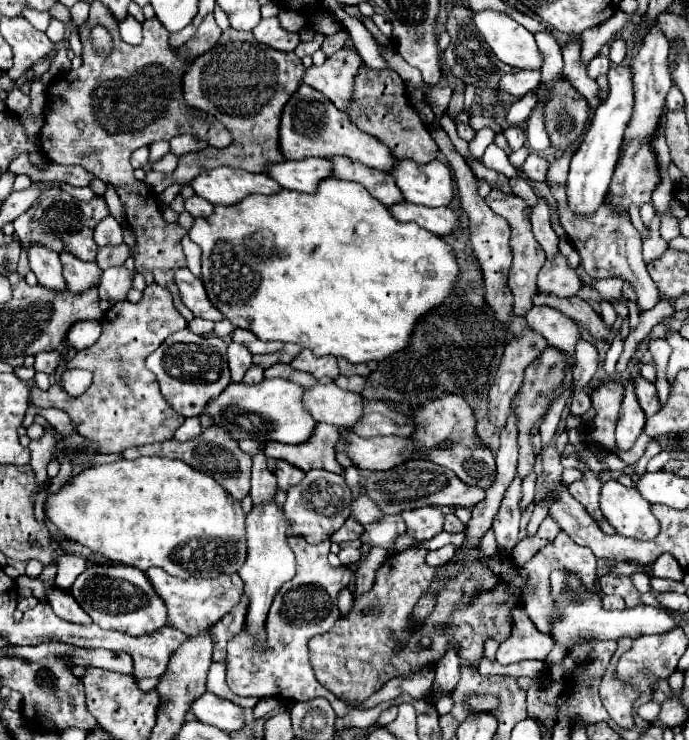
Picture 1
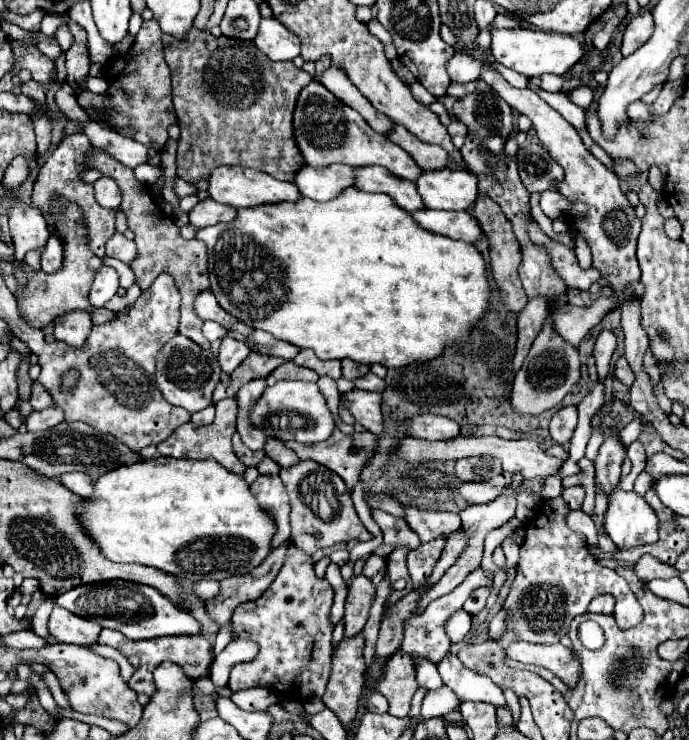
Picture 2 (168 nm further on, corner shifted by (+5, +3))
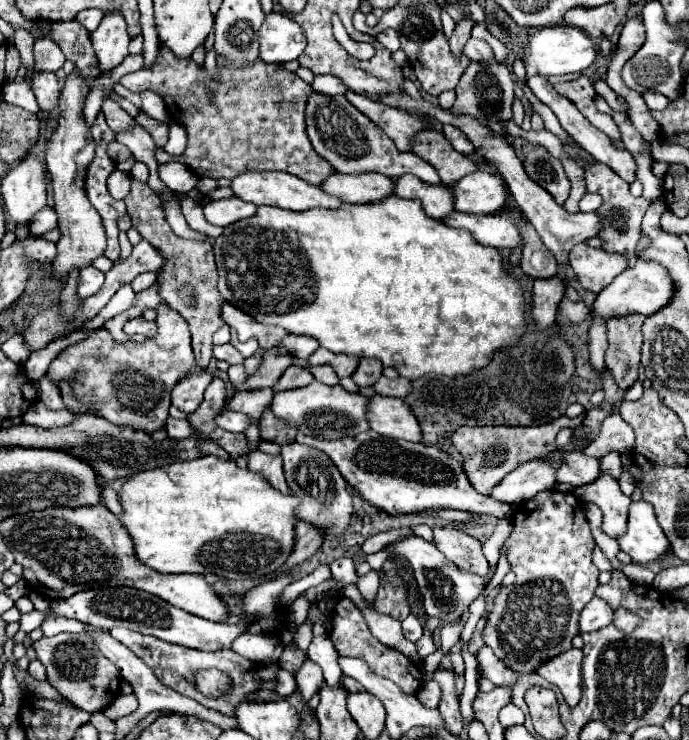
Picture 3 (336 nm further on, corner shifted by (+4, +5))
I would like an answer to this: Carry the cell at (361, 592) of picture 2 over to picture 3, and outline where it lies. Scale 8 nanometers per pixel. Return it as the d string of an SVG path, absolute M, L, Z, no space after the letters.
M341 598L341 600L333 606L329 618L331 618L329 638L331 638L333 646L337 648L337 652L339 652L341 656L357 656L357 658L363 658L375 674L379 674L379 676L383 676L383 678L395 682L395 684L397 684L403 692L407 692L407 694L415 694L415 692L421 688L423 676L421 676L417 664L411 662L411 660L409 660L405 654L401 654L399 650L381 644L381 642L371 634L371 630L369 630L369 626L367 626L365 618L363 618L363 614L361 614L361 610L359 610L349 598Z

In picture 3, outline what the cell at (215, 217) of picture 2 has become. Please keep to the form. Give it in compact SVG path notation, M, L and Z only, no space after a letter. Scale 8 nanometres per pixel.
M227 198L227 200L215 200L209 202L205 208L207 222L215 226L229 226L237 220L251 218L257 212L257 206L251 202L245 202L241 198Z

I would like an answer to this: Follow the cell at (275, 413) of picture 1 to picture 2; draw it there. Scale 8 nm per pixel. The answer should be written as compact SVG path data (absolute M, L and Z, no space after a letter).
M280 380L274 386L268 386L264 394L254 402L250 410L250 422L252 426L260 428L268 438L278 438L284 442L296 440L302 444L322 442L334 430L334 418L318 386L298 380Z

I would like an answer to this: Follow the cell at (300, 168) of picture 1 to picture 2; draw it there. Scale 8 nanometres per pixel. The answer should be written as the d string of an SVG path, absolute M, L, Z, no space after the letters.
M330 164L326 168L302 166L294 174L294 184L302 196L324 202L334 198L334 194L340 194L340 190L346 186L354 184L354 168L344 164Z

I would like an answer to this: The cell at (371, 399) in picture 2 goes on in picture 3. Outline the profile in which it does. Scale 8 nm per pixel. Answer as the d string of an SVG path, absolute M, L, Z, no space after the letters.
M373 396L367 418L371 420L371 430L375 430L381 436L421 442L419 420L411 412L411 408L399 398Z

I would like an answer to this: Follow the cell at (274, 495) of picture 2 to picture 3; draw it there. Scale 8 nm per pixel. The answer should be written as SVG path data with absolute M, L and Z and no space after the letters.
M259 448L251 450L249 452L249 468L255 470L255 472L261 472L271 482L271 486L277 488L279 492L289 494L289 488L287 488L287 482L285 482L285 476L283 476L281 456L265 454Z

